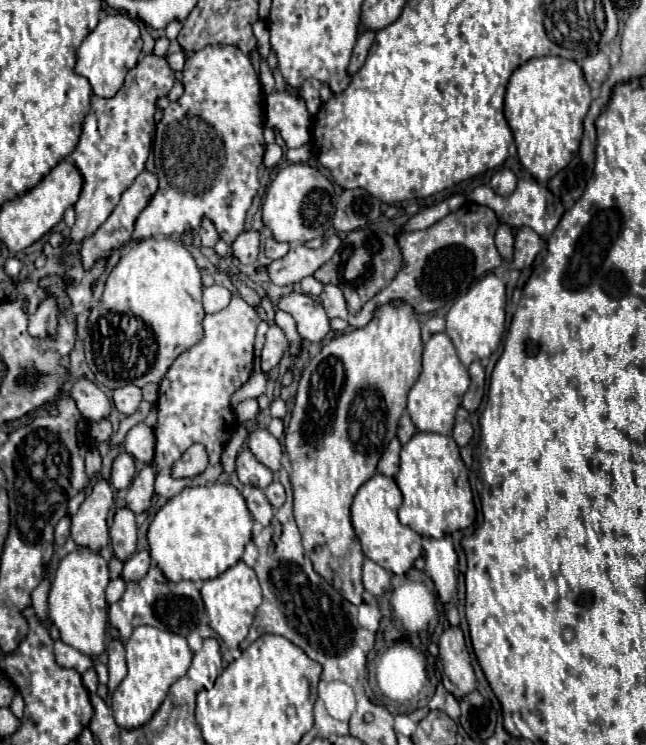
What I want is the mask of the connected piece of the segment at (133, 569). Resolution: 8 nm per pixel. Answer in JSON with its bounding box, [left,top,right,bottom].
[122,550,150,582]

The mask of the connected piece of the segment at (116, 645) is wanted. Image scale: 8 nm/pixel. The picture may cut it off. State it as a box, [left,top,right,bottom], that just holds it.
[108,640,126,692]

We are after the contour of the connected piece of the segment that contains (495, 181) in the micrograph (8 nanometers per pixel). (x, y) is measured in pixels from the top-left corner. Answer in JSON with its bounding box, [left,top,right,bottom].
[490,168,516,196]

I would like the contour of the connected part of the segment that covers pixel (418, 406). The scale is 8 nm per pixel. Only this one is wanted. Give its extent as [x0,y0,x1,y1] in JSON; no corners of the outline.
[408,332,470,434]

